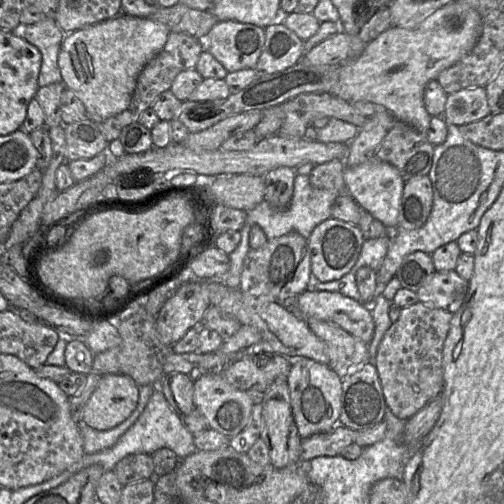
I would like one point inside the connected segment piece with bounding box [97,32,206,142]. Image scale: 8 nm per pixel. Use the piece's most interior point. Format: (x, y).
(181, 52)

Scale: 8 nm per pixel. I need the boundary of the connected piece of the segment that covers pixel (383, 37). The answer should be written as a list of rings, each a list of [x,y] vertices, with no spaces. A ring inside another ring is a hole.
[[[450,2],[417,25],[391,26],[366,44],[357,59],[340,65],[339,78],[331,94],[351,104],[371,102],[389,111],[396,120],[426,133],[432,117],[424,104],[427,83],[436,80],[443,70],[466,56],[476,45],[481,33],[479,13],[468,5]]]

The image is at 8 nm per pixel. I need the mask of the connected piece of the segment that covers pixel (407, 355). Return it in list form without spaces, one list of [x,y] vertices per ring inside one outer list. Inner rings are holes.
[[[418,301],[401,308],[399,318],[384,334],[374,364],[377,368],[387,407],[407,421],[443,389],[443,347],[453,314]]]

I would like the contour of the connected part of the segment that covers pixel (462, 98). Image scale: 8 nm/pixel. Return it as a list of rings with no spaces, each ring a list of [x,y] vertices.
[[[485,87],[465,88],[447,96],[444,114],[447,124],[466,125],[491,113]]]

